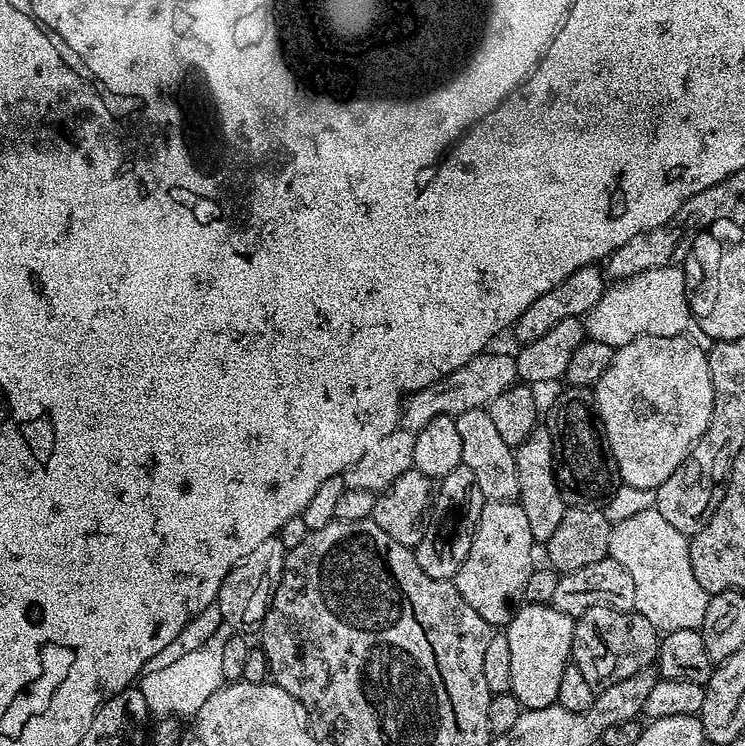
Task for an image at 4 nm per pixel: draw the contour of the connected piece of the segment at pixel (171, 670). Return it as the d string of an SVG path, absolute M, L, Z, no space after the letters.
M214 635L204 645L199 646L198 650L183 655L181 659L177 659L169 667L155 671L154 674L141 675L138 680L138 687L142 698L146 698L149 713L160 718L195 717L202 702L206 702L206 698L210 698L210 694L214 694L225 683L222 674L222 646L224 641L223 635Z

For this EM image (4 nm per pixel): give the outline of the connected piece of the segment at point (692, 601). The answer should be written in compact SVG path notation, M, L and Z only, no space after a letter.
M654 506L613 523L609 557L630 570L630 578L634 578L635 611L641 612L658 630L699 628L706 614L709 593L698 586L698 578L690 570L688 541L689 537L674 530Z

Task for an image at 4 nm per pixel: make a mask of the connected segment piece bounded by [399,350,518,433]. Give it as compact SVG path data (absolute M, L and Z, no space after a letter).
M485 350L479 356L470 358L466 366L446 374L440 380L435 380L430 386L426 386L417 392L407 393L400 409L399 427L405 428L408 432L418 433L426 422L439 416L458 417L466 410L485 407L498 394L517 383L516 358L515 355L507 356L504 352L492 352Z

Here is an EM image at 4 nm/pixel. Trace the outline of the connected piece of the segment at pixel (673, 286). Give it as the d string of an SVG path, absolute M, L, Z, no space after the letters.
M671 266L651 268L627 280L617 280L605 287L602 298L583 317L587 339L602 342L614 350L643 336L686 336L698 345L707 345L708 335L692 317L688 293L683 274Z

